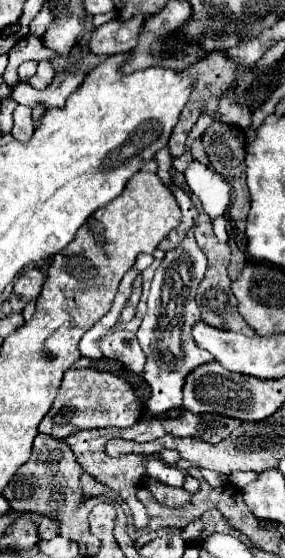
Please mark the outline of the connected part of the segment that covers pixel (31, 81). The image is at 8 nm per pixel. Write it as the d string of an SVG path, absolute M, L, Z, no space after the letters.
M44 60L44 62L38 64L38 72L36 72L36 76L27 78L23 83L34 86L34 88L38 88L38 90L42 90L42 88L46 88L46 86L52 82L54 74L56 74L56 72L54 72L52 64L50 64L48 60Z

